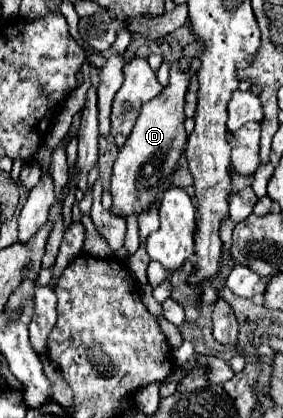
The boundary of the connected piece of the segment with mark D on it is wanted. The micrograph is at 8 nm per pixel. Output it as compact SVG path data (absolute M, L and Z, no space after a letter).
M178 62L170 66L170 84L146 106L142 106L140 116L130 132L126 144L120 148L120 154L114 162L110 194L112 194L112 208L114 216L130 216L146 212L154 200L166 178L172 174L178 158L184 152L186 132L184 132L184 94L190 84L190 74L178 70Z

